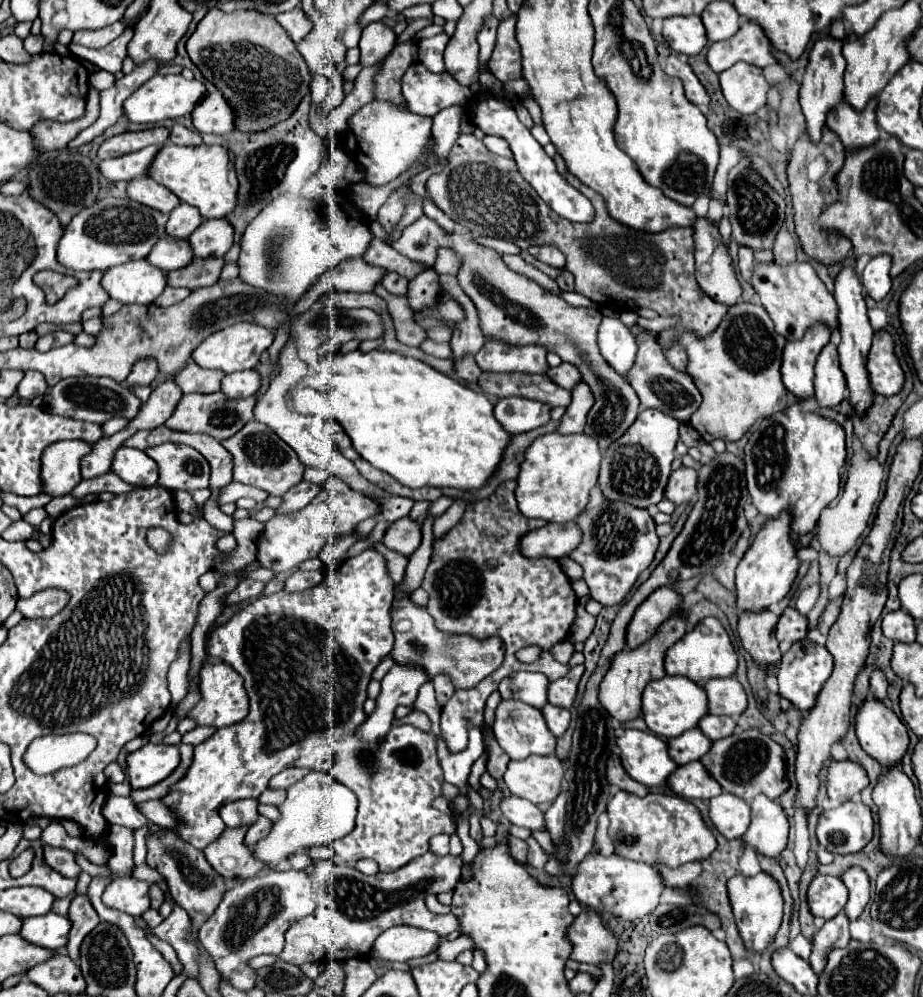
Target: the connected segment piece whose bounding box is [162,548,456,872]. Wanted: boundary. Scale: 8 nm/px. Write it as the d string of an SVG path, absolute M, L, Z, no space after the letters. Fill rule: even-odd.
M368 548L364 550L362 554L351 557L344 561L343 564L326 574L326 578L310 588L308 592L304 594L286 594L286 592L276 592L272 596L260 596L258 600L254 600L252 604L248 604L246 608L242 608L242 612L238 616L234 616L228 624L220 626L212 636L210 636L210 644L208 644L208 652L216 658L220 658L222 662L230 664L238 674L242 674L244 678L244 688L248 692L248 698L250 698L250 714L240 722L240 724L234 724L234 726L226 726L226 728L220 728L216 730L216 734L212 738L208 738L206 742L198 744L194 748L194 760L186 772L186 776L174 784L174 788L170 788L168 796L162 798L162 804L168 806L176 818L180 822L176 822L176 826L172 828L176 832L176 836L180 840L186 840L188 844L192 844L194 848L198 850L204 850L208 844L212 844L214 840L218 840L218 836L224 832L224 824L222 824L222 818L218 816L220 808L228 802L234 802L234 800L242 800L242 798L258 798L266 788L268 788L268 780L282 772L284 768L288 766L300 766L300 768L310 768L310 770L324 770L328 774L332 774L336 780L340 780L342 784L346 784L350 790L356 792L358 796L358 816L356 816L356 826L354 830L344 836L342 840L336 840L332 842L332 848L334 852L346 860L346 862L358 862L362 858L370 858L374 860L378 866L380 866L380 872L394 872L398 868L402 868L404 864L408 864L410 860L414 860L416 856L422 856L424 852L428 852L428 842L432 836L436 834L454 834L456 832L456 826L450 822L450 818L446 814L442 814L440 810L432 808L432 800L440 794L440 788L442 788L442 782L444 782L444 776L442 776L442 768L438 764L438 756L436 756L436 738L432 734L426 734L426 732L420 732L418 728L412 728L412 726L396 726L388 732L386 740L382 744L366 744L366 742L360 742L356 736L354 736L354 730L358 724L364 722L366 714L362 710L362 704L366 700L366 686L370 682L370 674L372 670L376 668L376 664L392 650L392 644L394 644L394 636L392 636L392 630L390 630L390 608L392 608L392 598L394 598L394 582L390 580L390 574L388 574L388 564L386 564L386 558L374 550L374 548Z

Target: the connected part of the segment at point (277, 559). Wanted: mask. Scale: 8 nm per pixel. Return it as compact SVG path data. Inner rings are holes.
M330 476L328 482L322 486L320 494L300 512L290 516L274 516L266 522L266 530L262 532L258 540L258 560L264 568L278 572L298 568L304 560L318 556L322 552L322 546L330 542L336 536L346 536L356 530L360 522L364 522L370 516L376 516L378 504L358 492L350 492L350 488L338 478Z

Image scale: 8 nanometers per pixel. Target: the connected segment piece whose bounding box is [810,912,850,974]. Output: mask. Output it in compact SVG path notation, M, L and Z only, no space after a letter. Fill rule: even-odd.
M844 912L828 920L820 932L816 934L812 942L812 954L810 954L810 966L814 968L816 974L820 974L826 966L828 952L834 948L844 948L850 942L850 932L848 932L848 918Z

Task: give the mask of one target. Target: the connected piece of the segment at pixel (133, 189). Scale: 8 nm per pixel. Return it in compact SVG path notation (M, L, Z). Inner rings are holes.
M140 176L128 182L128 198L146 204L148 208L154 208L166 216L180 204L178 196L174 196L172 192L168 192L168 188L160 186L148 176Z

